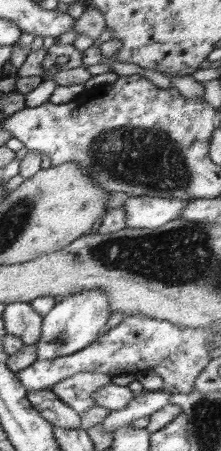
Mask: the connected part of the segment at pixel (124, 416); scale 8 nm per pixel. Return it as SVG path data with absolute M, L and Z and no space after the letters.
M164 389L152 392L143 391L143 393L135 396L133 401L123 409L111 411L99 425L99 428L112 432L119 426L132 424L135 419L153 415L153 413L161 411L170 403L171 394Z

